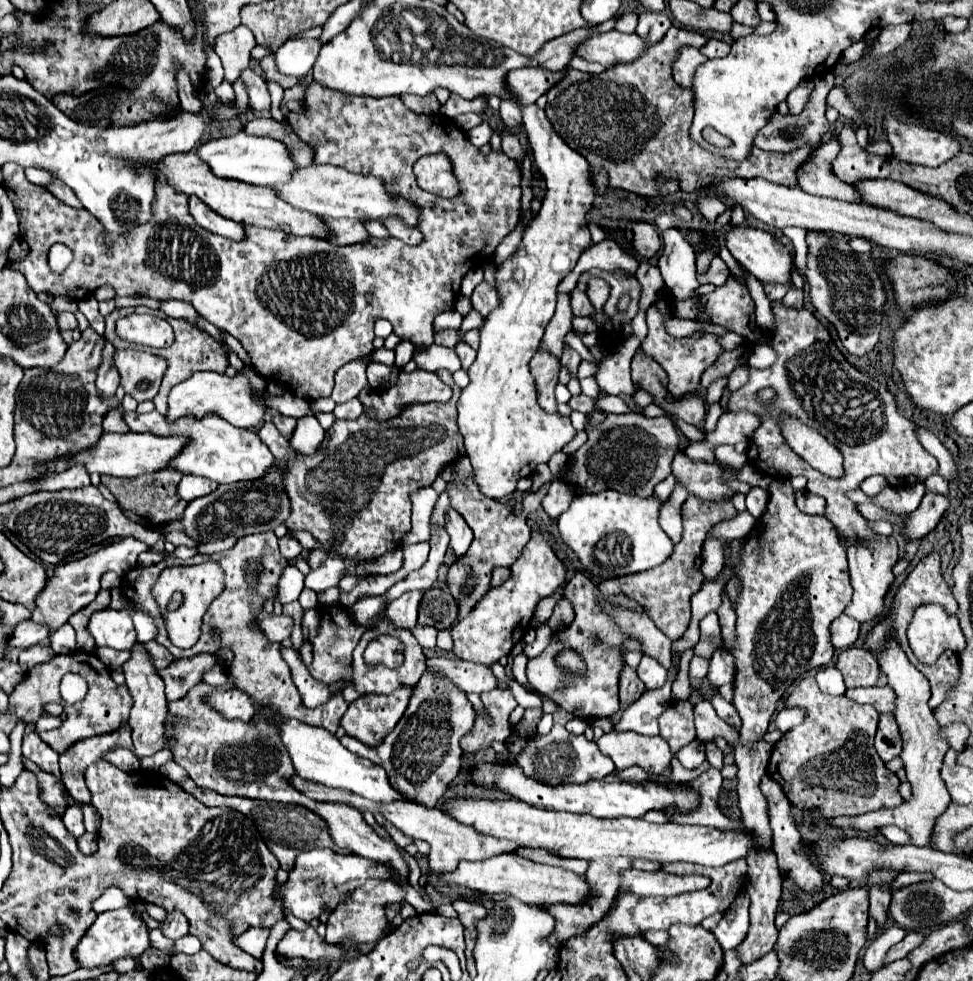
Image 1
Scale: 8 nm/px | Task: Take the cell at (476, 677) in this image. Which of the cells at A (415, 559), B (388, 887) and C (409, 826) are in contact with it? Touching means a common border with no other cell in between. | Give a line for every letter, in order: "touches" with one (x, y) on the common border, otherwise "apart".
A: apart
B: apart
C: apart

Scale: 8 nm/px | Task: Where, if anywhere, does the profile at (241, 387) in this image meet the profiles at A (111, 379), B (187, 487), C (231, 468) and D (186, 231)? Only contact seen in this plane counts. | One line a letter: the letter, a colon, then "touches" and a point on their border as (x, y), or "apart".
A: apart
B: apart
C: touches (205, 415)
D: touches (258, 370)

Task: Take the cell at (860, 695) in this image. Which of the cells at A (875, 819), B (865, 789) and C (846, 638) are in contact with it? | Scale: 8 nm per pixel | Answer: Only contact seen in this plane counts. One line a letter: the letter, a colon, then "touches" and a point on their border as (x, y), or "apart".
A: touches (893, 694)
B: touches (862, 703)
C: apart

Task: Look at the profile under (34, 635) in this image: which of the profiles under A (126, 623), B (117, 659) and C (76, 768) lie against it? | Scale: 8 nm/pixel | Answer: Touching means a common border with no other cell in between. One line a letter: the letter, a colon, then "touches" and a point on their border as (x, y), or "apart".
A: apart
B: apart
C: apart

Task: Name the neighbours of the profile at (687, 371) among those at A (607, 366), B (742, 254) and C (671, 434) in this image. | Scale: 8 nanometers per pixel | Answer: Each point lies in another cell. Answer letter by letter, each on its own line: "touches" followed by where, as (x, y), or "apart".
A: touches (647, 330)
B: apart
C: apart

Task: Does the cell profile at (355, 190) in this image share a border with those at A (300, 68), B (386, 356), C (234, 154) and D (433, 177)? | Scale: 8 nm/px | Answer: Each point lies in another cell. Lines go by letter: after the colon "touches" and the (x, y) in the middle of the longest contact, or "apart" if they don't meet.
A: apart
B: apart
C: touches (287, 179)
D: apart

